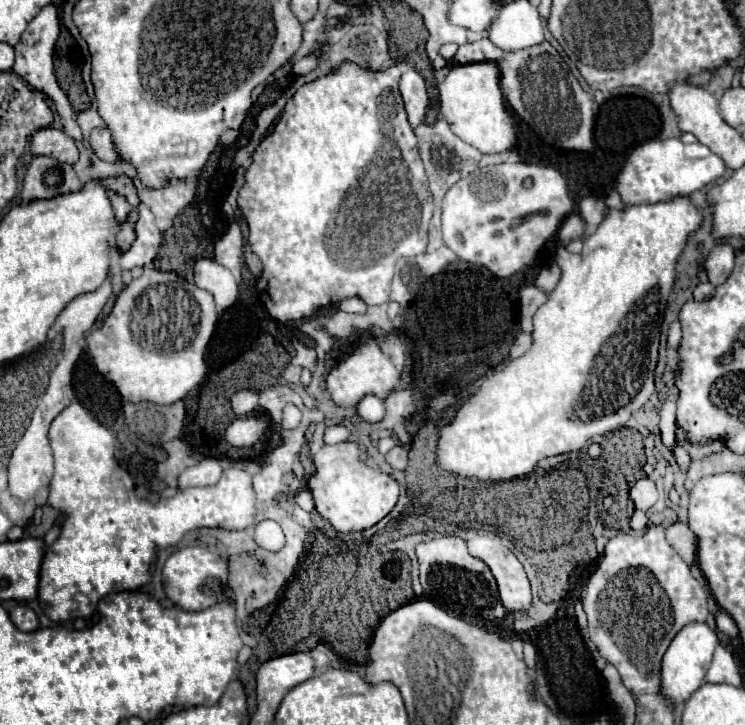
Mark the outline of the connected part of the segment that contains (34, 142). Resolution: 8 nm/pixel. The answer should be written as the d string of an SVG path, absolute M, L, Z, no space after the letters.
M41 128L31 136L31 152L35 156L53 156L61 162L75 164L79 160L79 150L75 140L69 138L63 130L57 128Z

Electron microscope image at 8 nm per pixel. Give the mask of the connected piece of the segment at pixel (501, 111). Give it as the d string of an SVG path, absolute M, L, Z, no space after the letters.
M491 62L457 64L449 70L445 82L439 84L441 114L449 122L451 130L467 144L475 146L483 154L509 152L517 144L515 120L505 104L499 88L499 72Z

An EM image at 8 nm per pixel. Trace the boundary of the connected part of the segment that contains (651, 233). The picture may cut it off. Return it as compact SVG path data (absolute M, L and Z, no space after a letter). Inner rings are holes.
M677 196L659 204L639 204L639 206L625 206L621 210L615 208L607 208L605 212L605 220L595 228L595 232L585 238L583 242L583 250L579 254L571 254L565 248L557 250L557 264L563 270L563 276L557 284L557 288L549 294L549 300L537 310L535 318L533 318L533 346L529 352L525 352L521 358L509 360L501 370L493 372L483 386L479 388L477 394L473 394L459 410L455 420L445 426L441 430L441 438L439 438L439 446L437 446L437 456L439 456L439 466L447 472L459 474L459 476L475 476L481 480L511 480L517 476L525 476L527 472L531 472L537 462L541 458L547 456L557 456L563 452L573 452L573 450L581 450L585 446L585 442L593 436L603 436L607 432L613 432L621 426L627 424L627 420L631 418L631 414L641 408L651 394L655 392L655 382L653 382L653 372L657 366L657 348L659 348L659 330L661 330L661 322L663 322L663 312L665 312L665 302L671 294L671 288L675 284L675 266L679 256L683 254L687 240L691 234L695 234L703 224L703 212L701 208L689 198L689 196ZM587 382L595 382L595 390L591 390L587 386Z

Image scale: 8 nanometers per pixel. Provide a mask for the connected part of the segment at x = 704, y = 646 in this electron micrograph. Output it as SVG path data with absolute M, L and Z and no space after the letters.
M705 622L687 624L673 638L673 642L669 644L669 648L663 656L663 664L661 664L661 690L665 692L667 698L673 700L673 704L689 700L689 696L703 684L703 678L709 670L717 644L719 644L719 640L717 640L715 630L711 630Z

